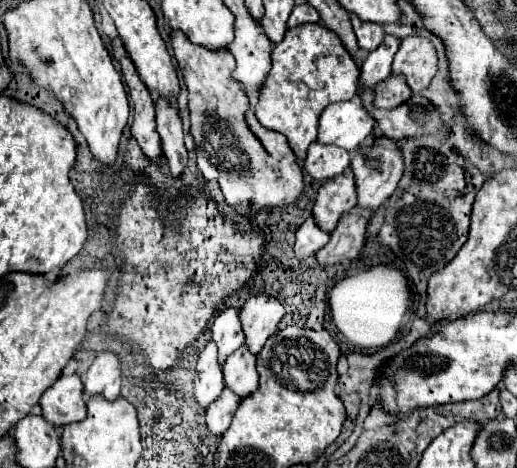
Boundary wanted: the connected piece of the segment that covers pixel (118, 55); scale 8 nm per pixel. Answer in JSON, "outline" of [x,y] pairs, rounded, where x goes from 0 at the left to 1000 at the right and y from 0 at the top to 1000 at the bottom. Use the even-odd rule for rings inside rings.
{"outline":[[[230,81],[215,85],[219,98],[219,120],[234,137],[234,154],[242,167],[242,179],[250,188],[250,205],[261,222],[257,239],[257,265],[253,265],[253,286],[269,303],[277,329],[292,338],[296,346],[308,346],[311,338],[311,312],[308,312],[308,286],[300,278],[300,231],[296,231],[296,205],[288,201],[284,184],[273,175],[265,162],[265,150]]]}

